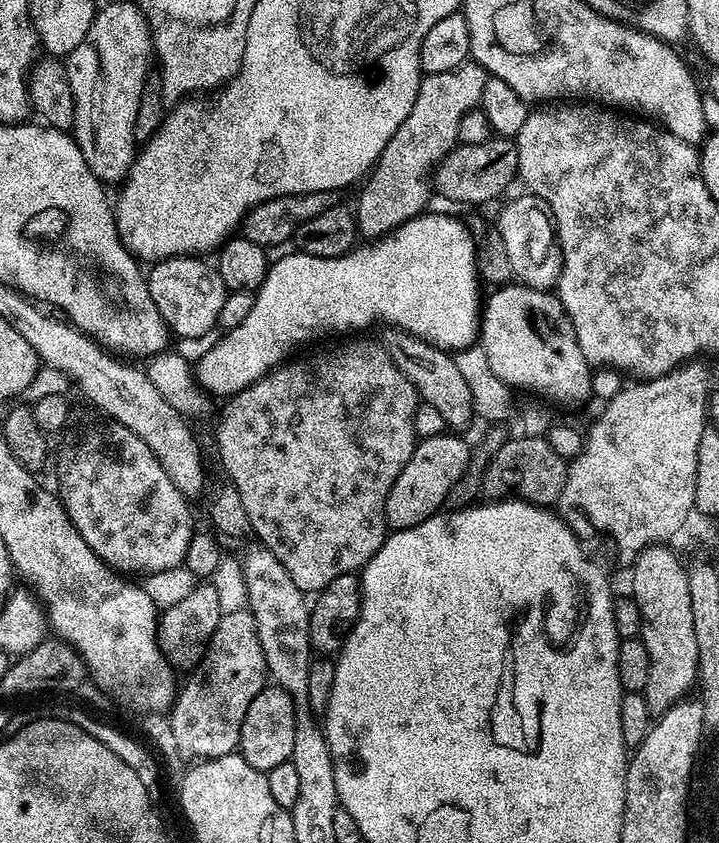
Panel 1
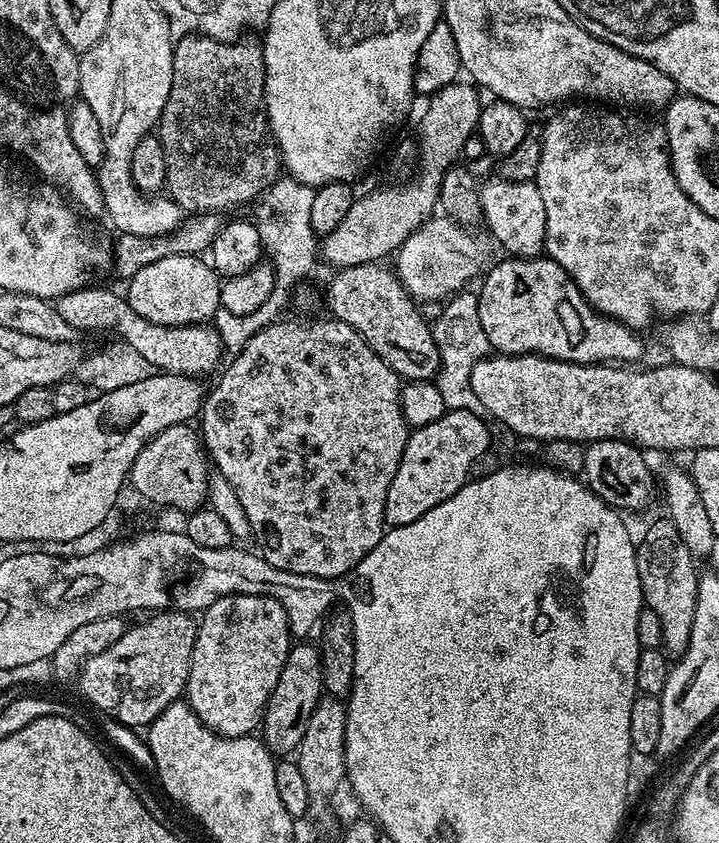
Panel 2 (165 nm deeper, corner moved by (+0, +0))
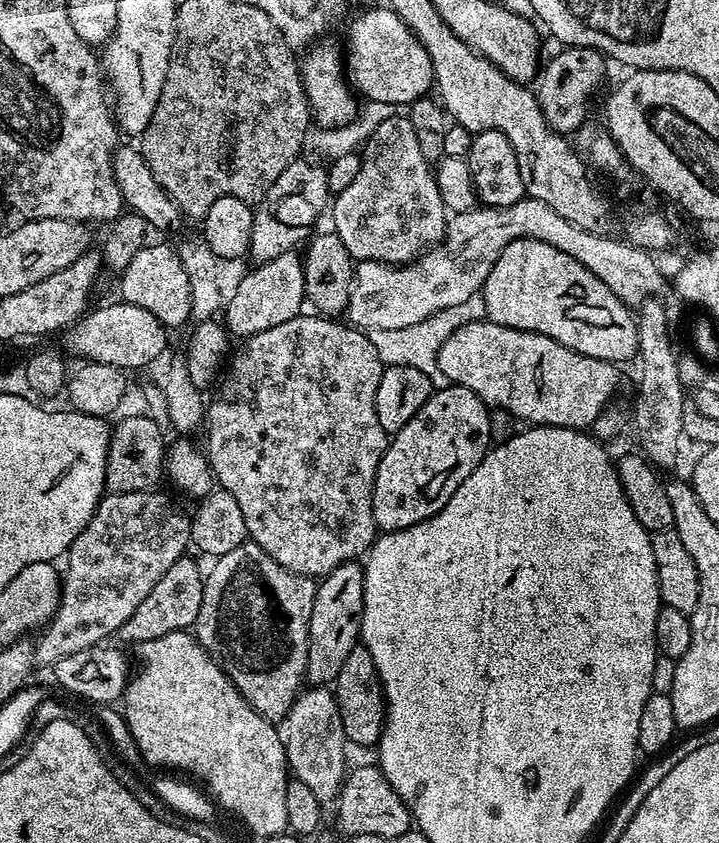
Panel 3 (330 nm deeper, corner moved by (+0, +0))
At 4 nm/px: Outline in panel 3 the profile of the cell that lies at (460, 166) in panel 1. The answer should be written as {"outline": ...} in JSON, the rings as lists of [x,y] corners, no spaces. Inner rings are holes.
{"outline":[[[568,46],[560,51],[564,52],[558,53],[548,65],[543,65],[534,92],[542,110],[542,118],[546,120],[548,127],[568,138],[589,119],[588,107],[592,104],[592,95],[604,84],[606,57],[595,48]]]}

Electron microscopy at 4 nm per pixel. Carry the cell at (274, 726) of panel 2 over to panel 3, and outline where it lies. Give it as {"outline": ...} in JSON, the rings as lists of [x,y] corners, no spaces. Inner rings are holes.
{"outline":[[[359,563],[338,566],[316,585],[316,597],[310,610],[308,657],[304,675],[312,686],[328,686],[338,678],[342,662],[361,639],[360,623],[364,617],[364,569]]]}

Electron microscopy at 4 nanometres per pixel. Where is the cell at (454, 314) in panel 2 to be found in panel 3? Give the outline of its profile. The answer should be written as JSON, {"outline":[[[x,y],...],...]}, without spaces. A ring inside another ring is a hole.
{"outline":[[[477,294],[466,298],[458,306],[446,306],[446,310],[438,310],[430,314],[430,318],[422,318],[422,322],[414,322],[414,326],[402,326],[402,330],[378,330],[371,329],[367,333],[374,350],[378,350],[378,358],[387,365],[397,364],[398,366],[414,366],[414,370],[422,370],[426,378],[430,378],[433,389],[447,388],[449,380],[446,374],[438,366],[438,350],[442,350],[442,342],[450,338],[462,326],[473,324],[487,317],[486,302],[483,295]]]}

